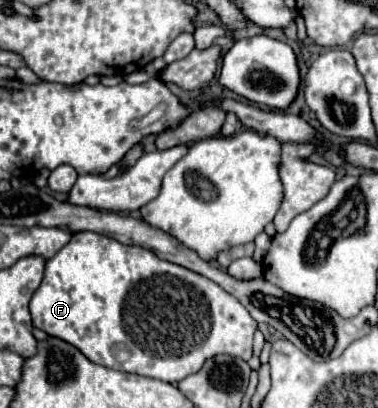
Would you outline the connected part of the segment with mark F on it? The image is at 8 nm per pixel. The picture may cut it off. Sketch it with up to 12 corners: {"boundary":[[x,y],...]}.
{"boundary":[[77,232],[35,328],[169,384],[249,360],[257,322],[219,284]]}

